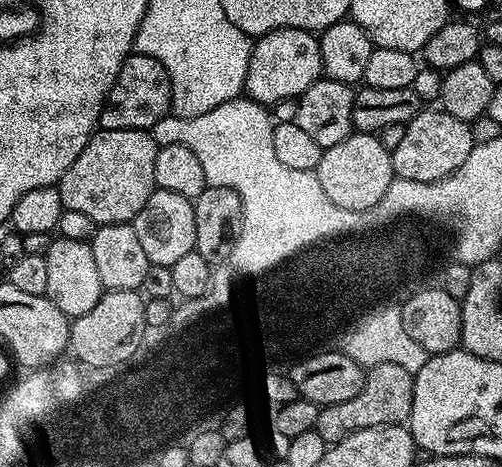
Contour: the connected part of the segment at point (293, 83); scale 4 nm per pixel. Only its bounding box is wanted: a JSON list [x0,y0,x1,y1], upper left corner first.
[245,29,323,105]

